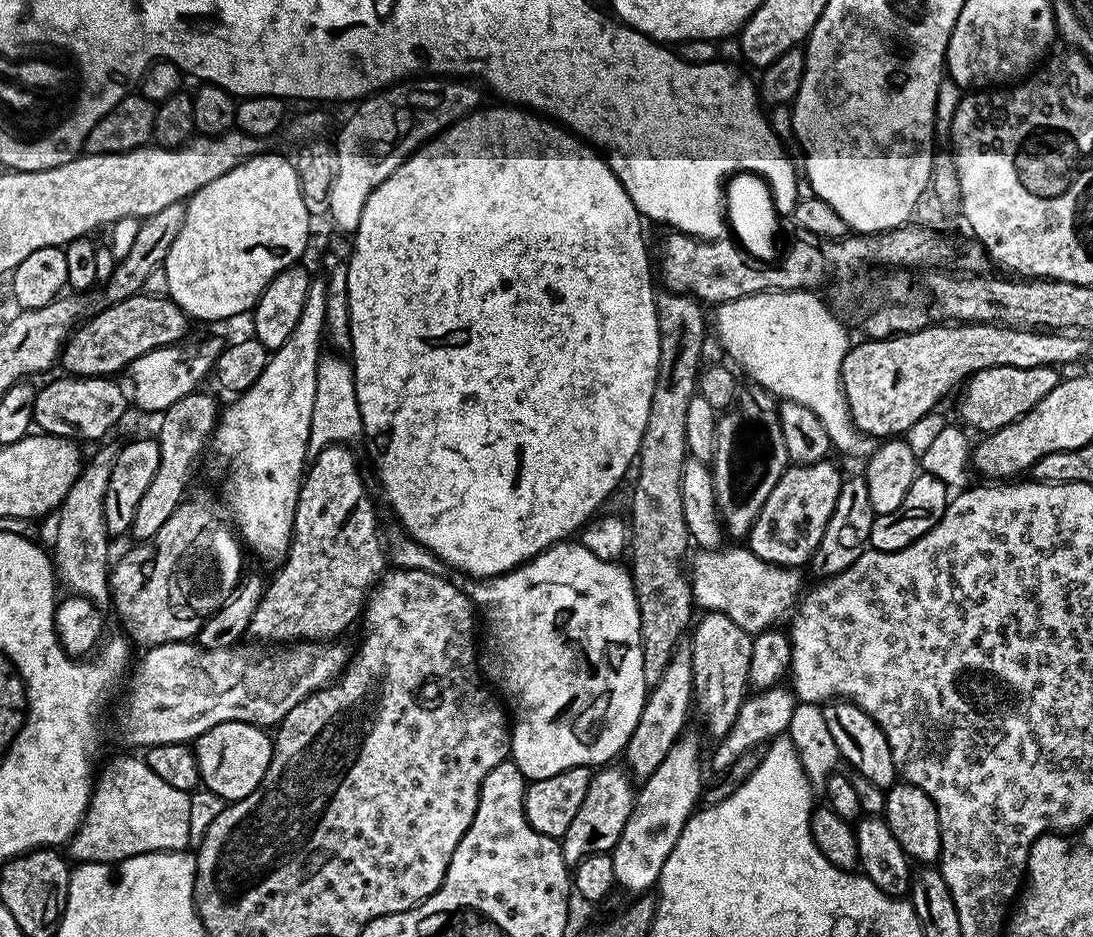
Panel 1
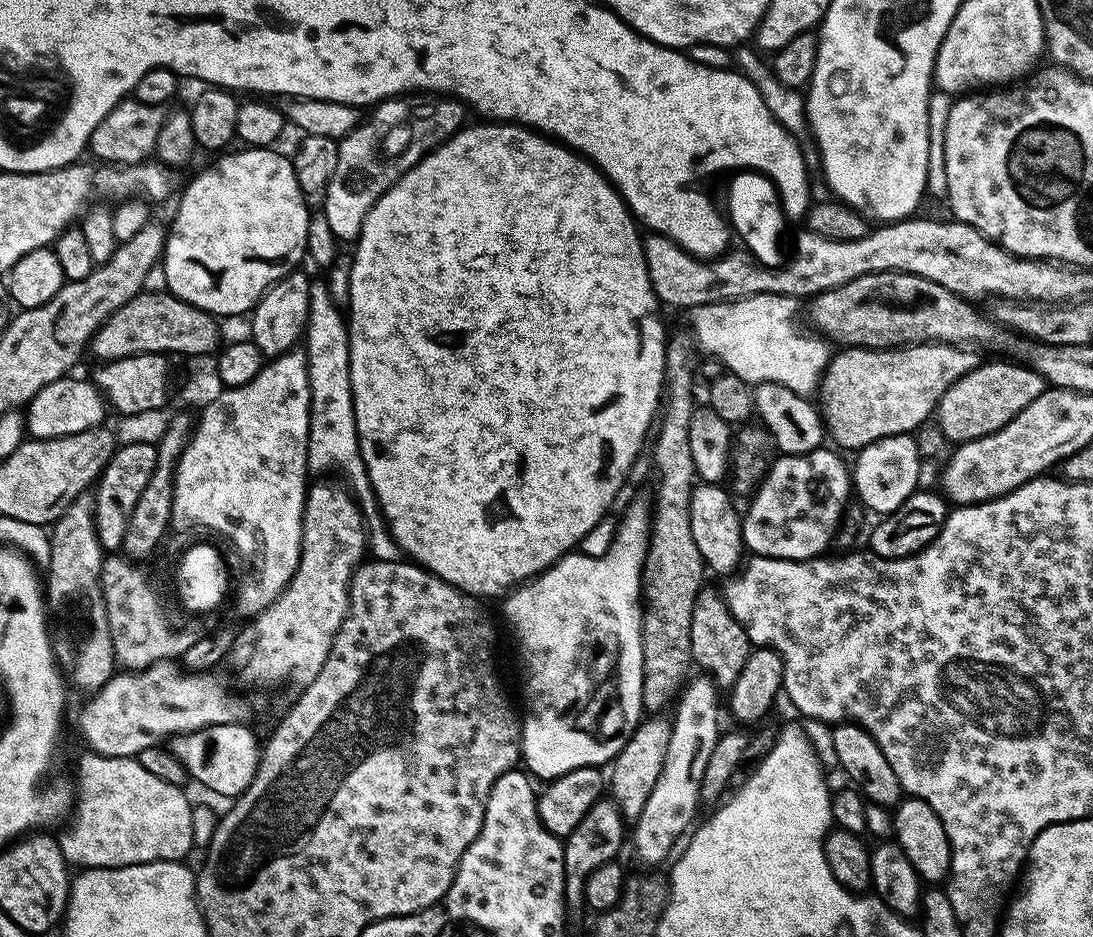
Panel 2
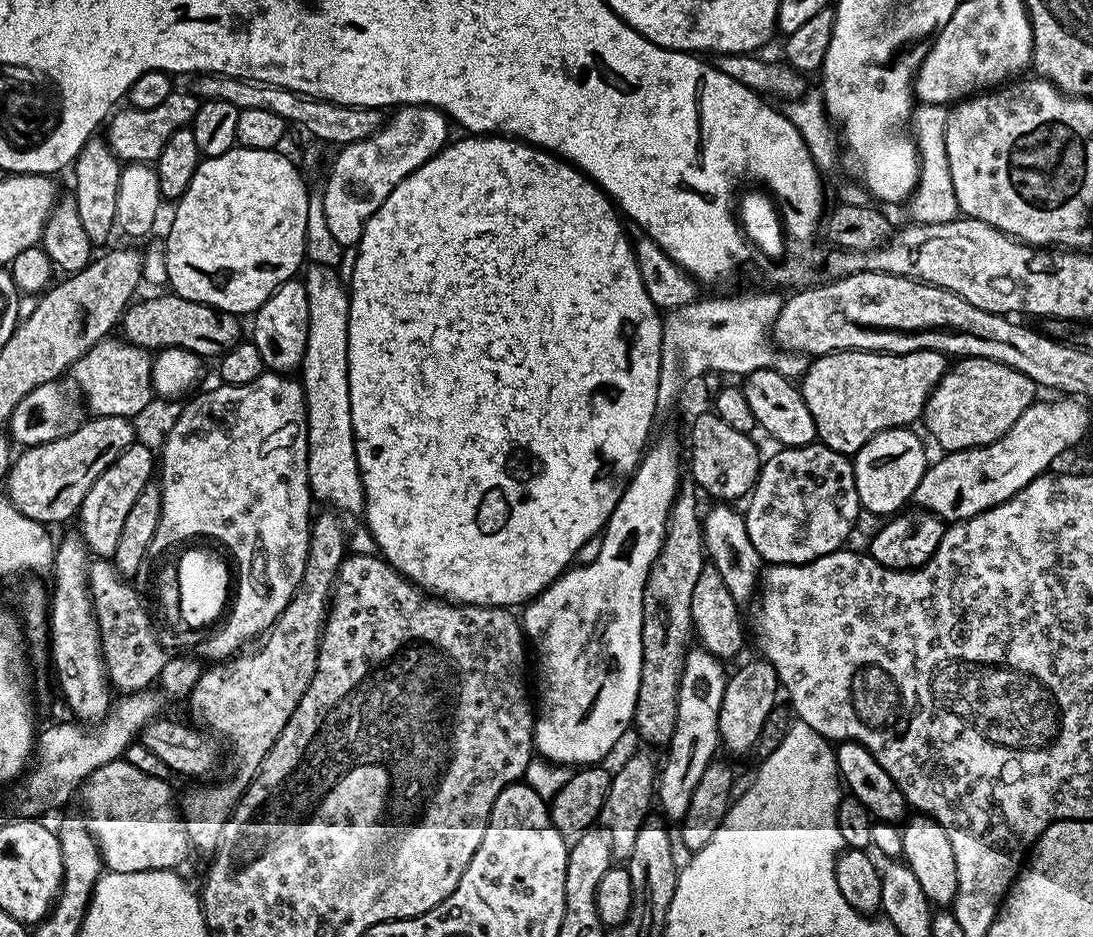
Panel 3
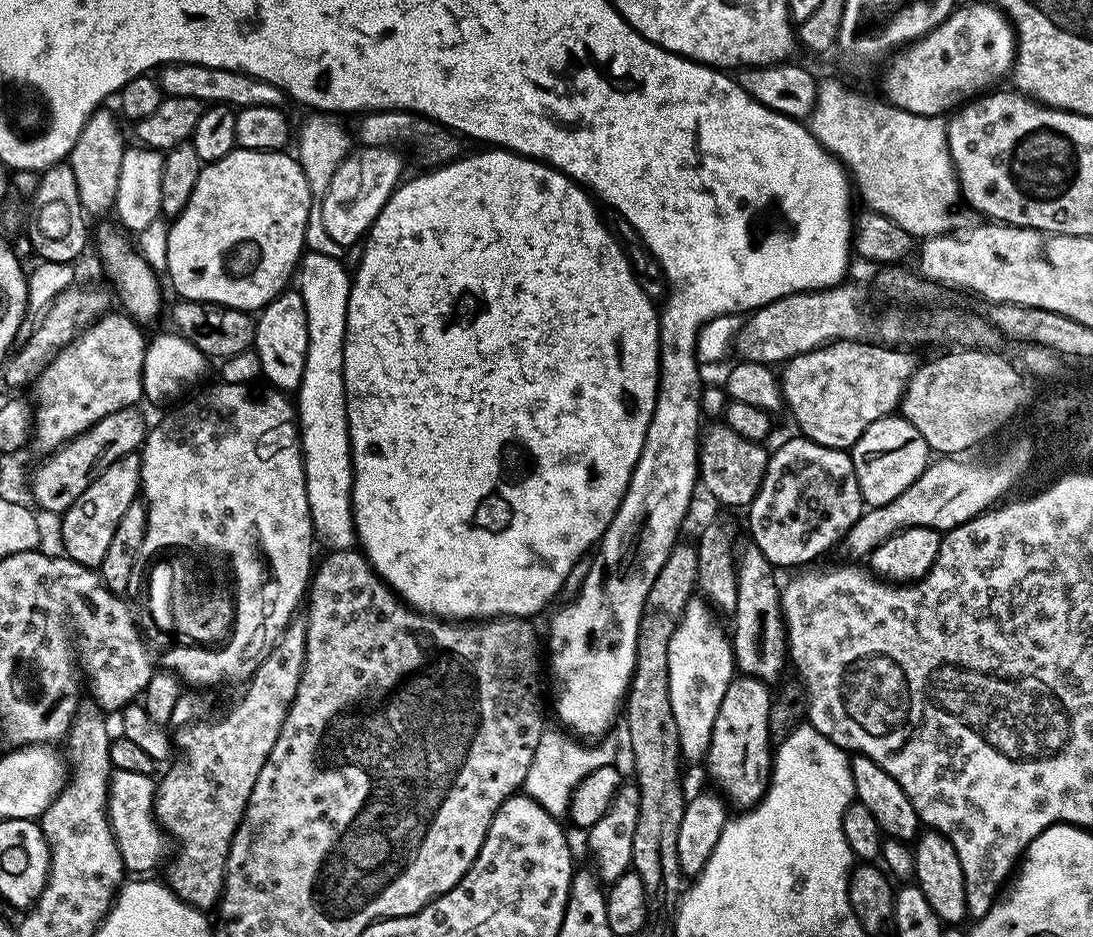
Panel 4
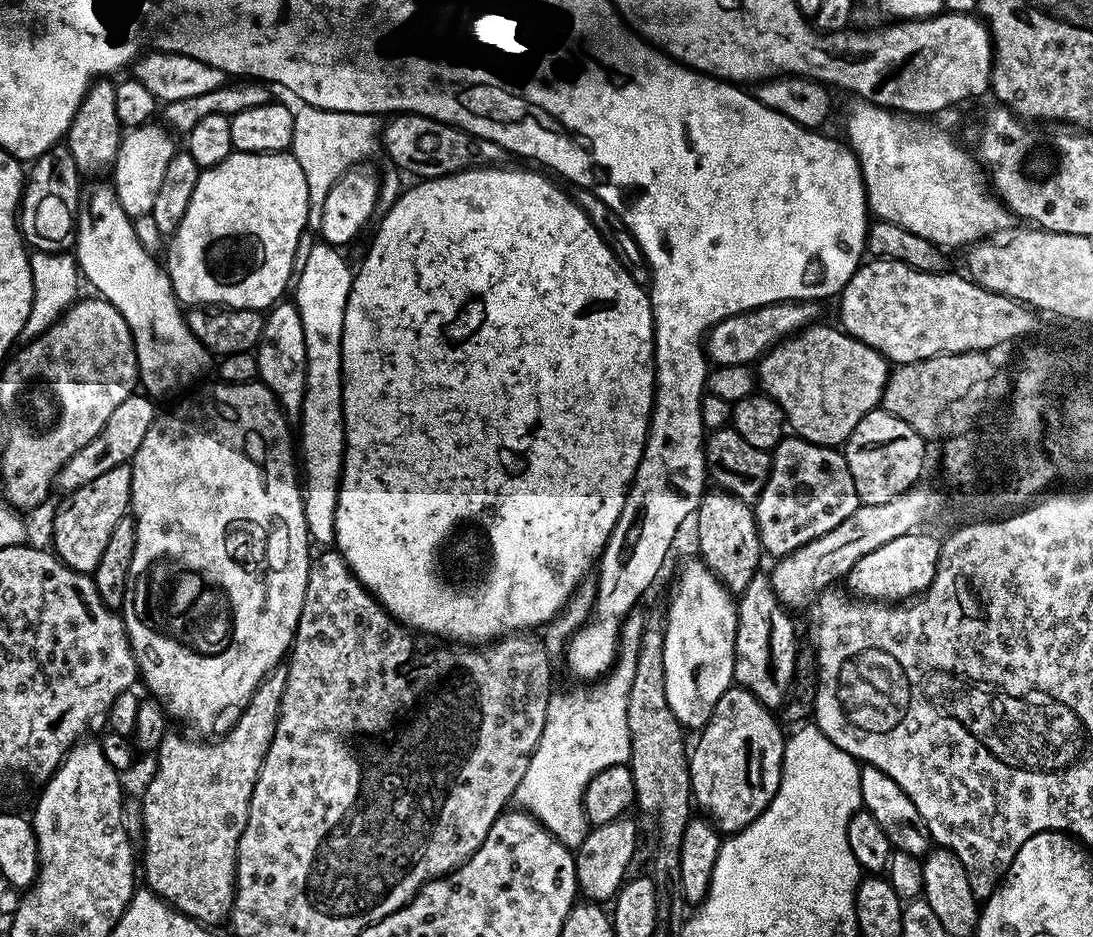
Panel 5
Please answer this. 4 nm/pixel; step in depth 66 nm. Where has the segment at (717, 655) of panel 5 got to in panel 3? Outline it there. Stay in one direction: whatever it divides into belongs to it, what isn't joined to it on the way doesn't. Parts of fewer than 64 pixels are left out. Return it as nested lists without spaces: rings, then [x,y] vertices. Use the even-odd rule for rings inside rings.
[[[696,646],[684,657],[684,669],[678,690],[678,722],[672,735],[672,740],[666,746],[668,757],[662,760],[662,767],[658,772],[658,804],[664,807],[664,812],[675,822],[683,821],[686,810],[690,806],[690,794],[694,794],[694,786],[702,779],[702,770],[706,770],[708,763],[717,755],[716,748],[721,747],[720,731],[718,730],[718,710],[722,706],[722,694],[726,679],[725,665],[716,657]]]

